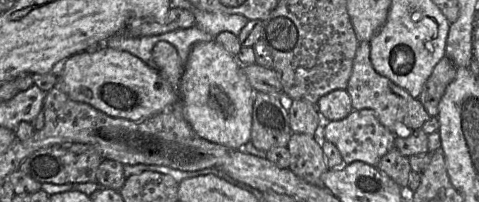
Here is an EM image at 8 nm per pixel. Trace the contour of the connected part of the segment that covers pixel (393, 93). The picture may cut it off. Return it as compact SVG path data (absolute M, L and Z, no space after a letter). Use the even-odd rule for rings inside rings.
M359 42L346 88L351 98L353 110L370 109L374 111L380 123L394 136L406 138L415 130L422 129L423 124L430 119L430 116L418 99L413 98L405 89L374 69L370 50L369 42Z

